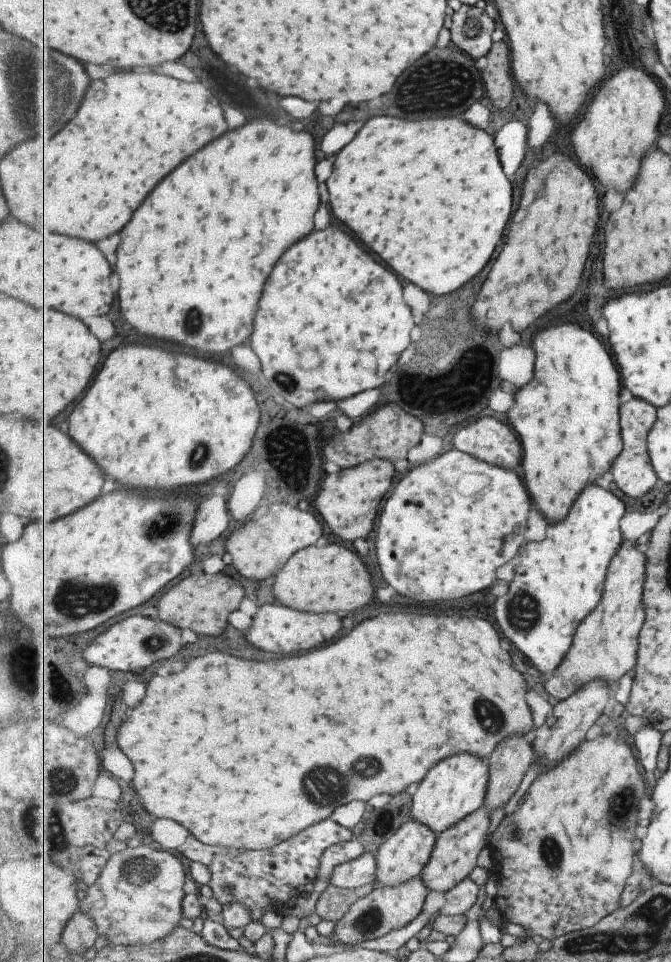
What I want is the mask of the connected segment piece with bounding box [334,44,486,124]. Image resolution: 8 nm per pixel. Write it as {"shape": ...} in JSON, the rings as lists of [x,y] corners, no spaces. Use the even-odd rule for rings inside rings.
{"shape":[[[451,44],[449,48],[433,48],[421,62],[415,62],[401,74],[401,82],[397,82],[397,90],[385,94],[375,104],[359,102],[354,106],[346,105],[334,117],[334,122],[346,124],[349,121],[364,121],[372,116],[399,114],[409,120],[425,120],[425,118],[443,118],[443,116],[461,116],[475,102],[485,96],[486,86],[483,86],[483,72],[477,68],[477,60],[469,53]],[[397,96],[397,106],[395,106]]]}

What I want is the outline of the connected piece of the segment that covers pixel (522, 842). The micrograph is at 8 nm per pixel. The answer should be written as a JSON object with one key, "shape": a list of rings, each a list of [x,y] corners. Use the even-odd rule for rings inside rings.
{"shape":[[[597,731],[593,732],[589,740],[585,741],[573,754],[570,754],[553,769],[539,774],[523,795],[517,810],[503,818],[497,830],[495,830],[490,840],[494,874],[497,878],[497,892],[492,903],[498,907],[501,914],[505,915],[507,921],[519,924],[519,926],[525,928],[527,936],[541,936],[551,942],[555,942],[564,934],[588,929],[599,924],[608,914],[617,911],[617,908],[619,908],[621,894],[623,894],[623,890],[627,886],[629,876],[635,870],[635,858],[637,858],[637,850],[639,850],[635,846],[635,840],[637,840],[635,828],[637,828],[637,822],[639,822],[639,818],[637,818],[639,804],[645,798],[645,794],[647,794],[647,788],[645,788],[645,782],[643,782],[643,776],[639,772],[639,764],[637,764],[637,758],[635,758],[631,746],[623,738],[618,738],[615,734],[604,736],[597,734]]]}

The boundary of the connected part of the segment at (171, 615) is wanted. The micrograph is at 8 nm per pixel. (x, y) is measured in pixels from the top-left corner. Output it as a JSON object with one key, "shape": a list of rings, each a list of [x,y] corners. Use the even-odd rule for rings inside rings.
{"shape":[[[202,572],[192,574],[172,586],[159,600],[158,618],[173,626],[189,628],[199,637],[219,636],[227,630],[230,617],[237,612],[245,598],[245,588],[235,577],[227,576],[223,572],[210,575]]]}

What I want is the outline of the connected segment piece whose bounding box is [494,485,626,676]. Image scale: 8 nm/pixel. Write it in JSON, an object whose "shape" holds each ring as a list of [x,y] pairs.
{"shape":[[[589,485],[572,506],[569,516],[548,525],[546,537],[541,542],[528,542],[519,555],[520,565],[509,592],[494,604],[494,618],[518,652],[530,660],[534,673],[549,676],[559,668],[572,648],[580,624],[600,605],[611,561],[625,542],[622,532],[625,515],[625,504],[613,492]]]}

